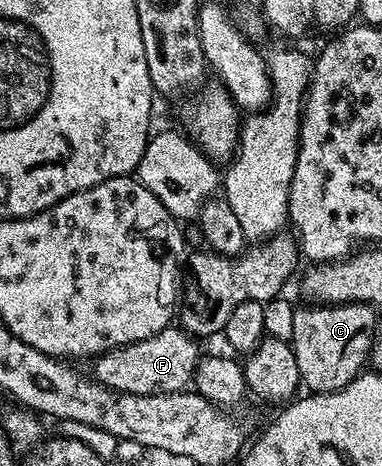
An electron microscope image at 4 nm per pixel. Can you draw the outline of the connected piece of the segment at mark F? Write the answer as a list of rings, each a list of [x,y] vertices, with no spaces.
[[[171,324],[156,332],[156,336],[148,336],[148,340],[136,340],[97,355],[92,362],[92,377],[108,388],[129,394],[175,394],[187,389],[194,381],[200,357],[197,344],[185,330]]]

